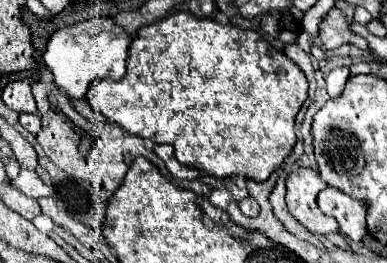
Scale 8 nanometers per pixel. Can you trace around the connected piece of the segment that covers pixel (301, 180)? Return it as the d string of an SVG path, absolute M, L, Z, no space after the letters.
M300 167L296 173L290 173L286 179L286 187L286 205L296 221L300 221L308 231L316 235L338 233L336 221L320 213L316 205L316 197L326 187L326 183L314 169Z

